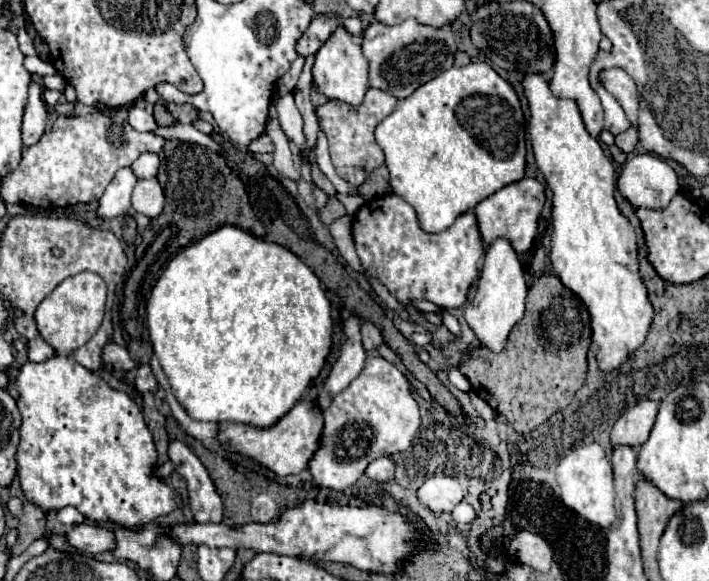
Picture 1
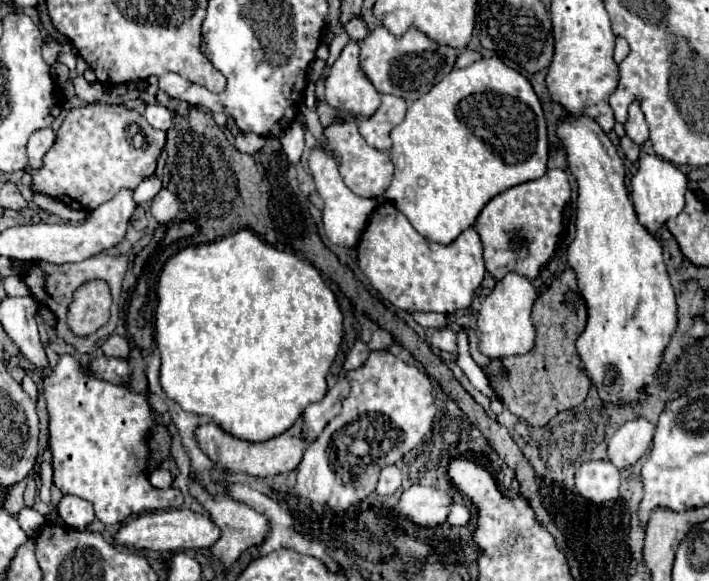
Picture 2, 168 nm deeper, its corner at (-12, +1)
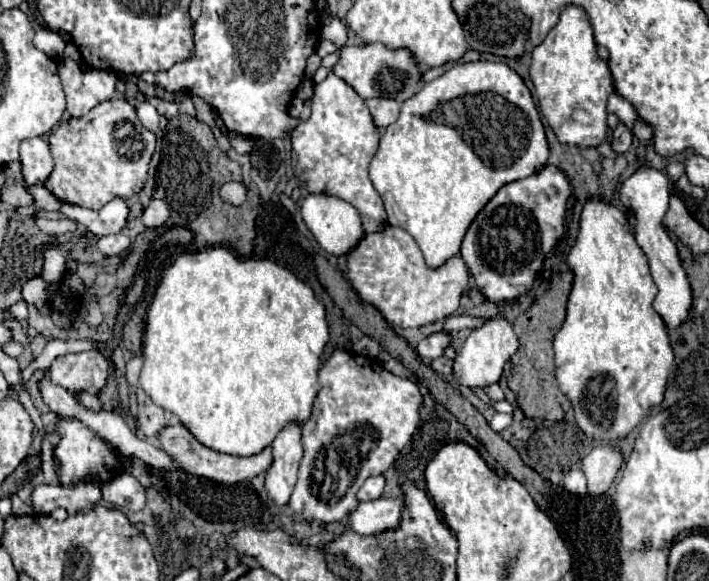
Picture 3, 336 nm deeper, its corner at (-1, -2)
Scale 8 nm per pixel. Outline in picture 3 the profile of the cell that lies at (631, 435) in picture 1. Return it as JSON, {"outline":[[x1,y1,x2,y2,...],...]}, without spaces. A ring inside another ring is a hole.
{"outline":[[609,445,595,447,581,461,581,469,587,477,587,493,603,495,615,481,621,463,623,463,623,453,617,447,609,447]]}

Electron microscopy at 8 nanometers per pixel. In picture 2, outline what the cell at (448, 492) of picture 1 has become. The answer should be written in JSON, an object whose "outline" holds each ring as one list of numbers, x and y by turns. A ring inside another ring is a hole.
{"outline":[[410,486,398,506,394,508,394,514,402,514,414,524,445,524,450,508,454,504,454,498,444,488,436,486]]}

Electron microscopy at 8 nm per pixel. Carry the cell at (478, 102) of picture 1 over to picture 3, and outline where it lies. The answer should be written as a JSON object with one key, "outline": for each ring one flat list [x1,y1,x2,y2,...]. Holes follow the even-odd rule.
{"outline":[[477,61,477,63,461,63,453,69,449,69,445,75,437,77,431,83,425,83,423,89,419,93,415,93,413,97,409,97,407,101,403,101,401,105,401,113,399,119,395,123,391,123,387,127,387,131,381,137,379,149,371,161,371,169,369,169,369,177,377,189,377,193,381,195,383,203,385,203,385,211,389,215,389,225,393,227,401,227,405,229,419,245,419,249,423,251,425,263,431,269,441,267,447,259,451,259,453,255,459,253,461,241,465,231,469,229,471,221,475,219,475,215,487,205,487,201,507,183,517,181,517,179,525,179,533,173,537,173,539,169,543,169,547,165,549,159,549,145,547,145,547,137,545,137,545,127,541,123,539,111,535,107,535,101,531,97,531,91,527,89,527,85,523,83,523,79,507,65,507,63,493,63,493,61]]}

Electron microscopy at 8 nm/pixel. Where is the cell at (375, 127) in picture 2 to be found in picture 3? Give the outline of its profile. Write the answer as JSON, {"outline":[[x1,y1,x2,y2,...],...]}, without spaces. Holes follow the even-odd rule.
{"outline":[[379,97,379,99,367,99,365,101,371,115,373,115,373,121,379,129,387,129,397,117,399,117,399,101,395,99,385,99,385,97]]}

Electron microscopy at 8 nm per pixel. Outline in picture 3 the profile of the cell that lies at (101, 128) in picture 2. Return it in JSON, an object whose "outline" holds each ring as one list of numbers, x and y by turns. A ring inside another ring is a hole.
{"outline":[[119,97,103,101,85,117,59,123,49,135,49,147,55,169,45,187,61,201,97,211,115,197,131,199,143,189,155,151,155,135,141,125,135,107]]}

